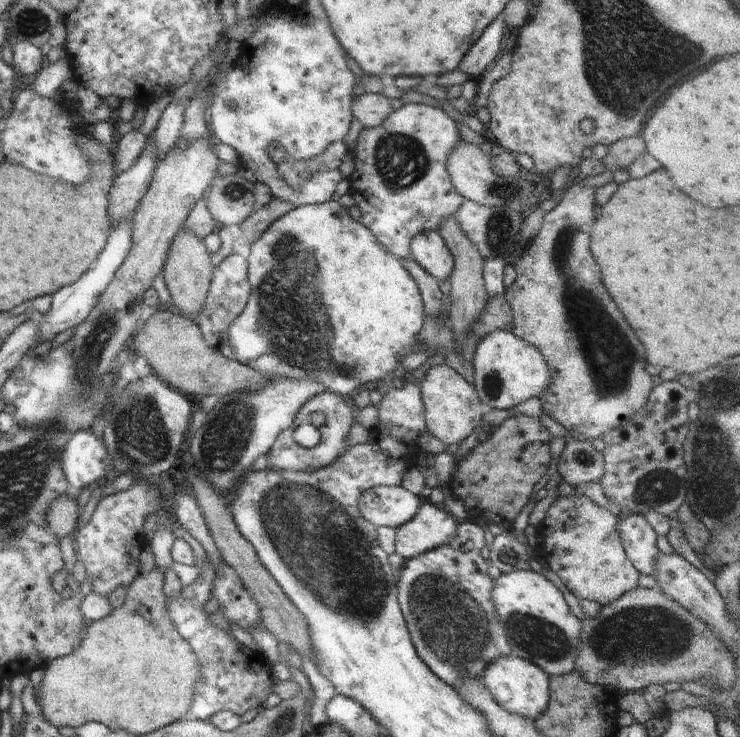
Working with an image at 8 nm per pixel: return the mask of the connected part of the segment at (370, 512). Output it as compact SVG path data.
M388 484L366 489L357 505L366 520L376 528L395 529L414 518L422 501L422 497L412 494L400 484Z

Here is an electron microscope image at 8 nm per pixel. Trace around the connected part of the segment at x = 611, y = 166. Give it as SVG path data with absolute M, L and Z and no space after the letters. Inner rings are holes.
M642 133L636 137L620 139L613 142L609 147L608 154L602 159L606 170L627 169L632 161L641 154L647 152L647 146Z

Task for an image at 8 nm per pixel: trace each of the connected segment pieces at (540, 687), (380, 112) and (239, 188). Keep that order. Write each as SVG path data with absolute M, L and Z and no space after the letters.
M512 655L498 657L485 668L481 683L491 692L494 700L508 712L535 719L550 702L549 674L530 660Z
M380 93L360 94L353 98L351 102L351 111L354 118L366 128L380 126L382 121L392 112L390 98Z
M240 175L215 177L210 190L204 200L211 215L223 225L240 225L256 209L254 183Z

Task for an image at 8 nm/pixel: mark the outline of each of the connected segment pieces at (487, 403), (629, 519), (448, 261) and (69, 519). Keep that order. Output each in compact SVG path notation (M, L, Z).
M497 330L479 340L473 356L472 366L475 372L473 385L478 398L486 409L506 410L506 408L513 408L516 404L533 396L539 398L549 388L549 382L552 379L549 364L540 350L523 338L518 338L512 331Z
M640 513L622 514L617 531L628 560L640 574L653 575L655 560L660 554L656 547L658 535L648 524L647 518Z
M437 230L419 232L410 243L411 257L445 287L454 268L450 249Z
M59 497L45 512L45 526L58 538L72 537L75 532L74 522L78 520L79 512L77 502L71 497Z

